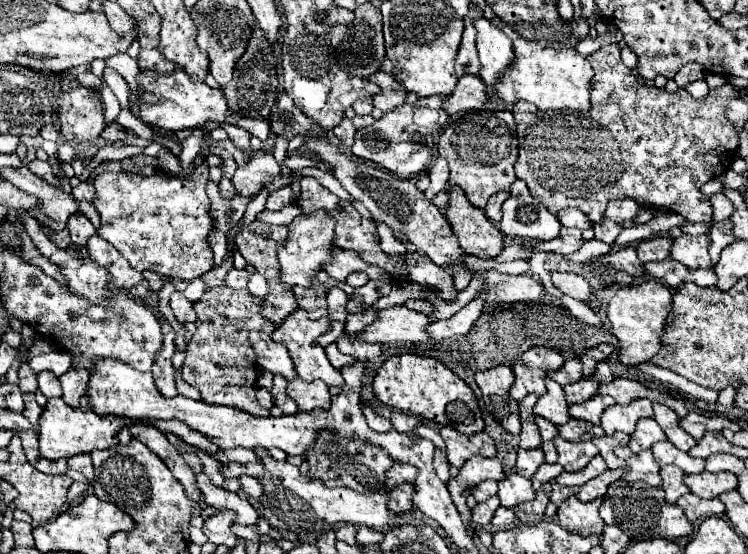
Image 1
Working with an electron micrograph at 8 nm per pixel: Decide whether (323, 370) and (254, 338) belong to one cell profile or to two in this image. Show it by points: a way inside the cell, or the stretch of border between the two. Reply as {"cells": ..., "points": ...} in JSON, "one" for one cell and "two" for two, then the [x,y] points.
{"cells":"two","points":[[271,335],[272,340],[281,342],[285,349],[288,349],[288,354],[296,369],[297,377]]}

